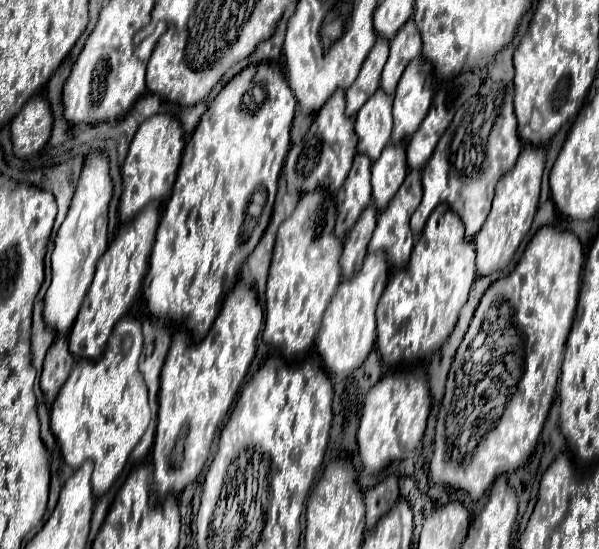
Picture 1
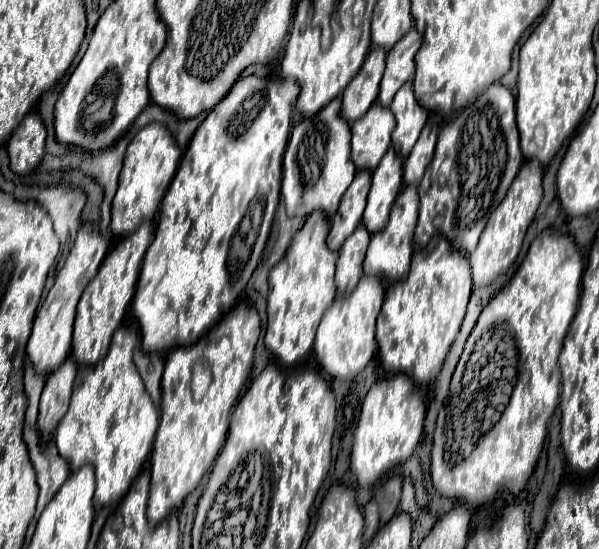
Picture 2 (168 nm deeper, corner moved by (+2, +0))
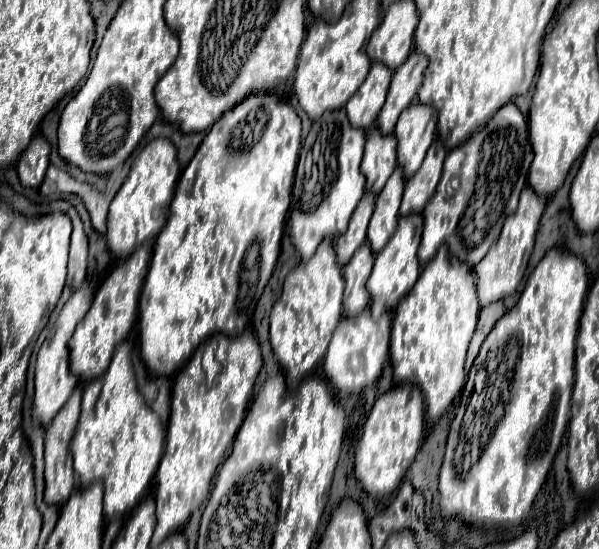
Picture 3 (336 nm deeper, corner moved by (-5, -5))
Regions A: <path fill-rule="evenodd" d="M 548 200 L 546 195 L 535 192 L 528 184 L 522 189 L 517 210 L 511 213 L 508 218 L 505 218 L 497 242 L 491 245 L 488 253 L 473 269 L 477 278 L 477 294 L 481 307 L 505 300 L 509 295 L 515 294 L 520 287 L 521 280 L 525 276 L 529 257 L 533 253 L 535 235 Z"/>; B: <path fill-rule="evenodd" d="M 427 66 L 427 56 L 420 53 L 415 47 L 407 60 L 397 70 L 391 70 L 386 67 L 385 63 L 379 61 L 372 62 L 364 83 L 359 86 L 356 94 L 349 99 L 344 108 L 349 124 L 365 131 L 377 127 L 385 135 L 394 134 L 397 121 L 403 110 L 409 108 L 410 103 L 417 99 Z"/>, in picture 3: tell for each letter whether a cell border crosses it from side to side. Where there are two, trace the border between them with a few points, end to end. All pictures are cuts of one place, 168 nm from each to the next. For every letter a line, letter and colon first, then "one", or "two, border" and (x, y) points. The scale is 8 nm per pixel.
A: one
B: two, border (394, 70), (384, 103), (376, 118), (375, 126)

